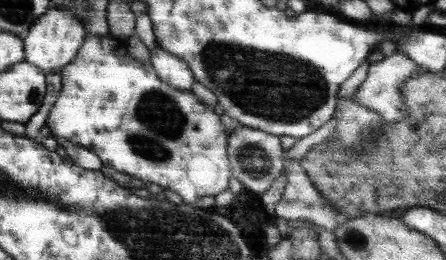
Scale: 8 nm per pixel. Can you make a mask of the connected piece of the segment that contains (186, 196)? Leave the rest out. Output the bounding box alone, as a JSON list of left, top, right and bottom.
[46,32,231,204]

